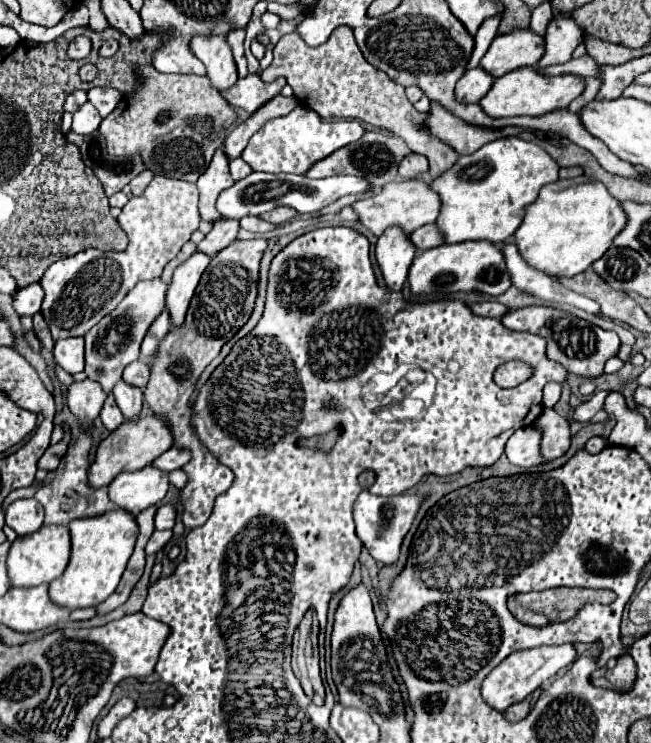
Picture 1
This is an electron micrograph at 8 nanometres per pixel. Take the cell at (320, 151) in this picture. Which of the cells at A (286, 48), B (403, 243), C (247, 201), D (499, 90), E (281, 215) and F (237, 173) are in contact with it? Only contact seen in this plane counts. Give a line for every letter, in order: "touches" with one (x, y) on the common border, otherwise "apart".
A: touches (331, 120)
B: apart
C: touches (277, 172)
D: apart
E: apart
F: touches (246, 162)

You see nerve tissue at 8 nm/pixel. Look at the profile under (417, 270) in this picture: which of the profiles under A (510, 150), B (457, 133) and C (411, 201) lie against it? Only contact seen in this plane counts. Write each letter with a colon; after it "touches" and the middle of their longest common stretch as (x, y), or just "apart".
A: touches (474, 239)
B: apart
C: apart

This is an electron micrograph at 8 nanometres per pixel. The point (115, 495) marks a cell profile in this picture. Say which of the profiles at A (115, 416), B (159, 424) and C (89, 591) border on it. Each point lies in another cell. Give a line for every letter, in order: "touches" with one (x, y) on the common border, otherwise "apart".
A: apart
B: touches (126, 471)
C: touches (126, 511)

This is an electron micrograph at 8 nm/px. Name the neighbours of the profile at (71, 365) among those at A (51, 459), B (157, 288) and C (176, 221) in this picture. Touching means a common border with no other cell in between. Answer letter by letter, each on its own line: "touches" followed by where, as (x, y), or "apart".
A: apart
B: touches (83, 353)
C: touches (69, 337)

